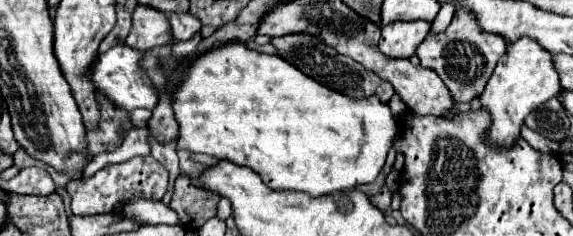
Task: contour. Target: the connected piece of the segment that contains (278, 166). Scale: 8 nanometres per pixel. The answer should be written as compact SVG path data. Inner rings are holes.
M228 44L228 48L216 48L216 52L208 52L208 56L200 56L200 60L192 60L192 64L188 64L188 68L184 68L184 80L178 84L178 88L174 92L174 112L176 112L176 120L180 124L178 150L204 152L204 154L212 154L220 160L230 160L234 164L252 168L254 172L258 172L260 178L270 188L298 190L298 192L308 192L312 196L332 194L332 192L338 192L338 190L351 190L354 186L374 182L376 176L380 174L384 162L386 162L386 154L392 148L394 136L398 132L398 124L396 124L396 118L390 112L390 106L380 102L378 96L366 96L366 98L344 96L344 94L334 92L334 90L318 84L316 80L300 74L298 68L292 68L286 60L280 60L278 56L248 50L244 44Z

